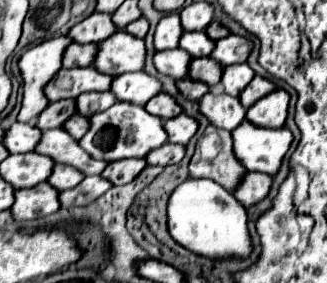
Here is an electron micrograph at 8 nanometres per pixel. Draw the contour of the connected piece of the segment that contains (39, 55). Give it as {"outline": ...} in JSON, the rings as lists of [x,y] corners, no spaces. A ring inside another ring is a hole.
{"outline":[[[70,37],[46,39],[28,49],[20,57],[18,67],[24,79],[24,99],[22,99],[22,109],[18,113],[18,121],[26,123],[30,119],[36,119],[38,113],[46,109],[48,101],[42,89],[62,67],[62,53],[70,43],[72,43]]]}

